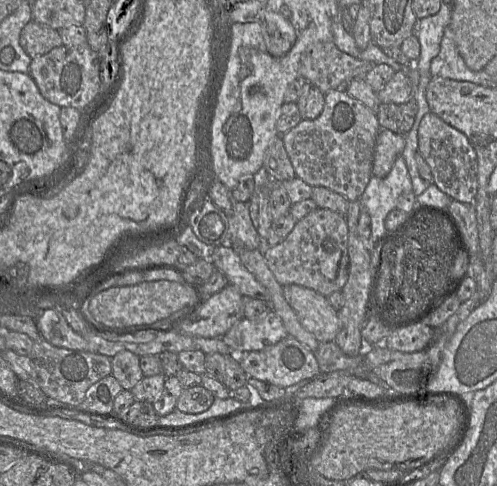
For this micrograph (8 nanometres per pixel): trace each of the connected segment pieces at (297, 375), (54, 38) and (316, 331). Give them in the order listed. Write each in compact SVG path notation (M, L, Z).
M290 335L272 346L245 353L239 358L241 367L248 378L256 378L285 389L292 389L300 381L311 380L320 373L314 352Z
M31 20L21 31L20 45L34 59L63 45L63 42L59 30Z
M297 284L284 285L283 294L302 327L320 343L334 341L341 321L326 296Z

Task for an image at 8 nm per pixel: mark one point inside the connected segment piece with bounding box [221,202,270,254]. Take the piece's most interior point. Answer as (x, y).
(241, 233)

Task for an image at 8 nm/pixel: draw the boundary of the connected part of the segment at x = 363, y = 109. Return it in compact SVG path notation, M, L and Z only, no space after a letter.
M332 89L324 94L321 114L315 119L302 119L284 133L282 141L298 178L310 186L334 191L349 202L356 201L372 177L376 137L381 129L375 110L371 110L346 93Z

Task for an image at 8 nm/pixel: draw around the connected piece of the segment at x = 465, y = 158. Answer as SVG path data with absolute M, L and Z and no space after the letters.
M429 112L418 129L418 152L431 170L433 184L452 200L473 204L478 189L477 155L467 137Z

